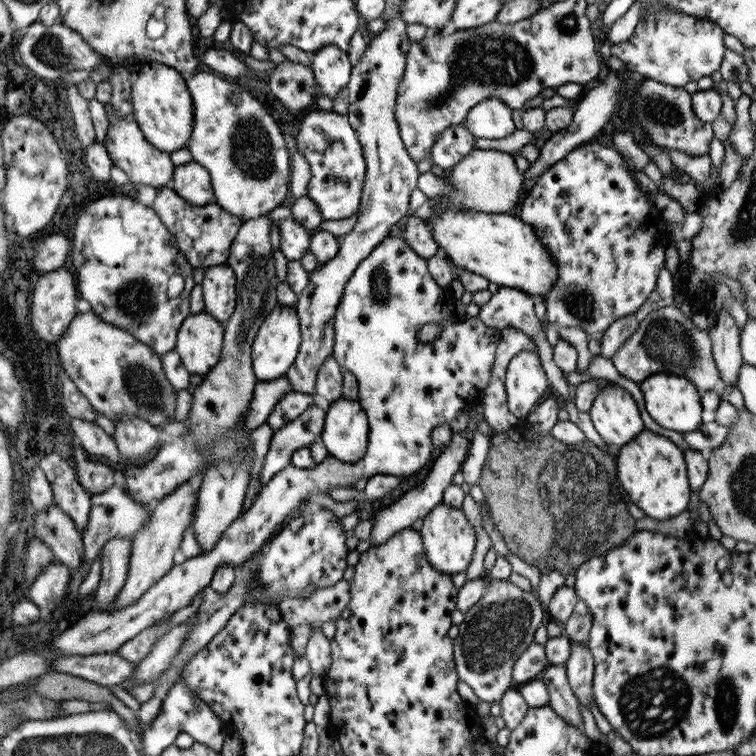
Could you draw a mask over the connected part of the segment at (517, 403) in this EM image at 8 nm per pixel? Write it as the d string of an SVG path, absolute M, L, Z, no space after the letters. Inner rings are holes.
M535 348L522 350L509 359L504 374L506 405L518 419L525 419L548 391L548 380Z

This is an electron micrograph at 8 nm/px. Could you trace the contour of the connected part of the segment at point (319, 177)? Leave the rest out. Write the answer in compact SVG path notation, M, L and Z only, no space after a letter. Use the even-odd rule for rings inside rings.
M316 107L307 110L299 120L295 148L308 162L310 177L306 196L315 202L322 218L341 220L357 213L366 164L348 116Z

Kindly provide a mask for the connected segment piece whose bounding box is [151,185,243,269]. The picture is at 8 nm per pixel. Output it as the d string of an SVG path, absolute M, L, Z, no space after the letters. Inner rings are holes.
M169 185L156 189L151 208L172 233L174 246L185 256L193 269L225 264L230 242L243 221L243 218L225 212L215 202L202 207L189 204L171 190Z

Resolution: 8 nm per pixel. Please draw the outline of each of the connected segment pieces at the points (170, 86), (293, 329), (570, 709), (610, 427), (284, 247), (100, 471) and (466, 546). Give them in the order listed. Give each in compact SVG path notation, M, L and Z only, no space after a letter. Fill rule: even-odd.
M145 62L130 80L130 101L133 120L151 146L161 152L187 148L193 130L193 107L186 82L173 68L157 62Z
M277 303L259 325L251 345L252 369L258 381L272 381L284 376L297 356L300 336L297 307Z
M547 665L540 672L538 678L546 686L549 697L548 705L555 711L555 714L564 718L566 723L575 725L580 730L582 736L584 736L577 699L569 686L564 665Z
M608 382L598 390L588 414L601 440L613 450L627 444L643 429L634 398L617 383Z
M291 217L277 222L279 247L282 255L289 260L300 260L308 251L312 232L303 228Z
M97 461L81 462L76 466L76 480L89 496L99 494L113 486L113 474L108 465L103 465Z
M437 504L422 520L417 528L422 542L425 558L439 572L451 576L457 572L465 572L471 561L475 545L475 532L467 522L461 509L451 508L445 504Z

